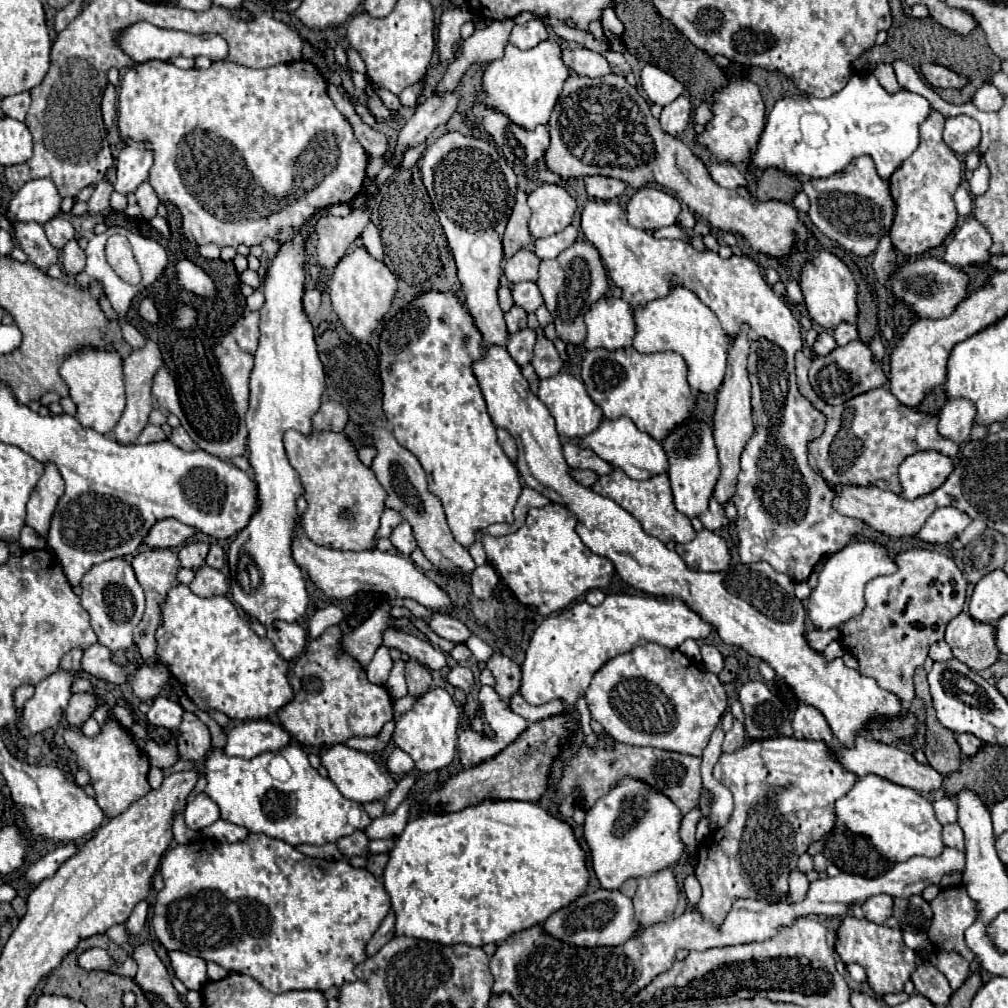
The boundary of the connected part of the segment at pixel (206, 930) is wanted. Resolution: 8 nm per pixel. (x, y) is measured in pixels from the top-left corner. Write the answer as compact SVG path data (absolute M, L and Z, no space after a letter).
M251 833L247 839L237 841L237 843L219 843L213 839L199 839L199 841L191 841L187 845L175 845L161 859L161 875L165 879L165 887L159 891L157 903L153 909L153 933L163 943L163 947L169 951L173 951L173 949L185 951L185 953L197 955L205 961L215 961L217 965L225 967L227 971L249 975L273 993L289 993L289 991L303 991L303 989L325 991L333 985L345 985L345 983L353 981L355 965L363 963L367 959L365 947L391 907L385 887L365 867L351 867L349 861L327 861L327 859L307 857L293 845L289 845L281 839L267 837L263 833Z

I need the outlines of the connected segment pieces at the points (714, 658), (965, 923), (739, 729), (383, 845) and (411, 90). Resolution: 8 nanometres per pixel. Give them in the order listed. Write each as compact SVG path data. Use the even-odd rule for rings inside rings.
M703 645L701 655L703 655L703 665L707 667L707 671L719 673L723 669L723 657L713 645Z
M965 887L943 889L933 901L933 919L929 927L929 939L939 951L957 951L967 961L975 955L965 943L965 929L977 921L977 901L969 897Z
M735 721L731 731L725 733L725 741L723 741L723 751L725 753L735 753L737 749L745 747L747 745L747 733L745 733L745 727L743 723Z
M379 839L379 841L371 841L369 843L369 853L389 853L393 849L393 841L391 839Z
M417 81L417 83L409 85L409 87L399 95L399 99L401 99L401 103L403 103L405 107L415 107L415 105L417 105L417 97L419 97L421 91L423 91L423 81Z

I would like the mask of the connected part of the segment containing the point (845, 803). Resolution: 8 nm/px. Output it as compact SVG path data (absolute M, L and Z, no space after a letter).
M877 775L859 777L853 789L835 803L837 819L855 833L871 839L873 847L891 861L907 861L915 855L937 857L945 849L941 839L941 825L935 819L933 807L927 797L909 787L895 785Z

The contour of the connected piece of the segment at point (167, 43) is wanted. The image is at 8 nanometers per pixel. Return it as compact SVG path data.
M139 21L139 23L133 23L125 29L113 31L113 39L121 47L121 51L137 63L143 63L143 61L149 61L149 59L169 61L169 59L175 59L175 57L193 57L195 59L199 55L207 55L215 61L227 57L227 43L221 37L197 37L197 35L189 35L185 31L161 29L161 27L157 27L153 23L147 23L147 21Z

